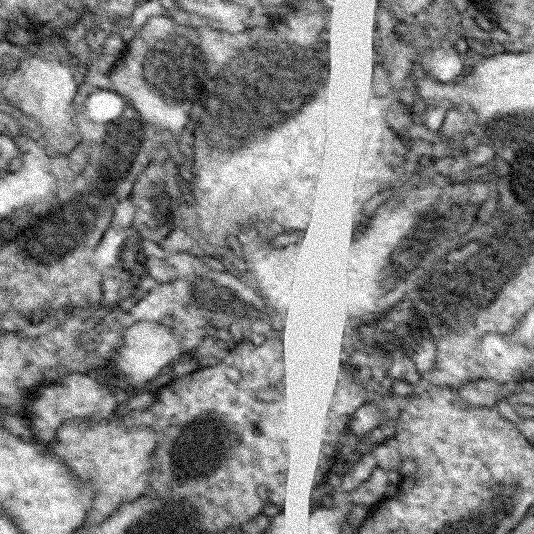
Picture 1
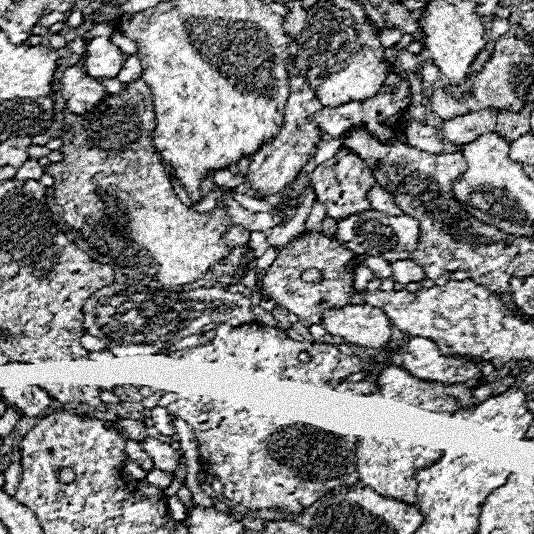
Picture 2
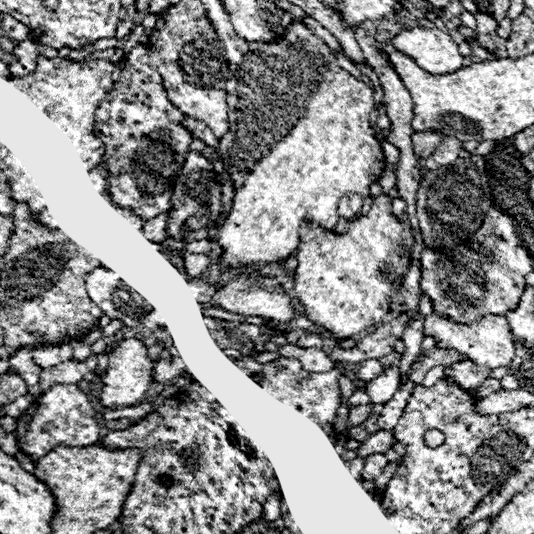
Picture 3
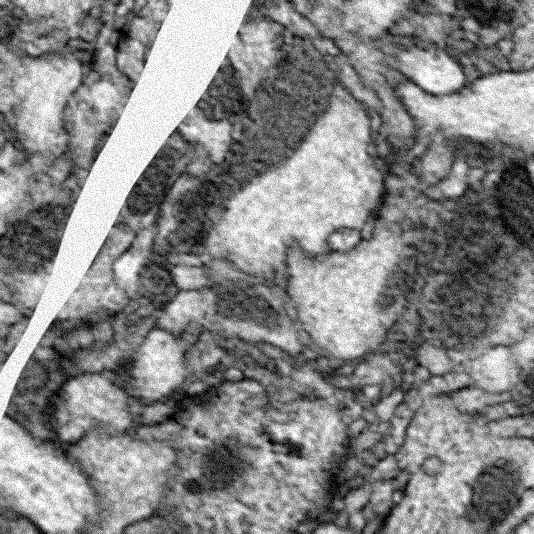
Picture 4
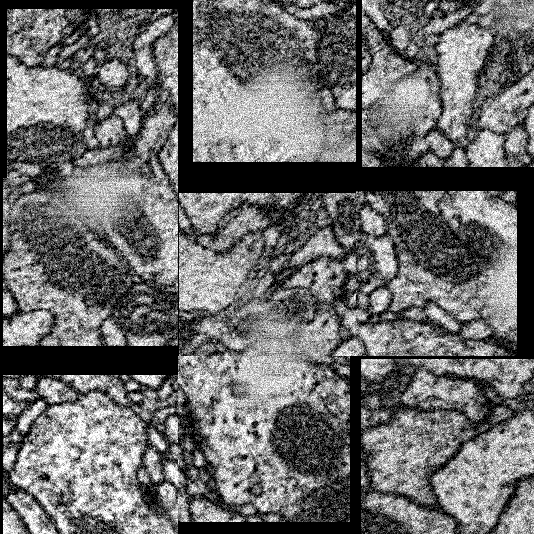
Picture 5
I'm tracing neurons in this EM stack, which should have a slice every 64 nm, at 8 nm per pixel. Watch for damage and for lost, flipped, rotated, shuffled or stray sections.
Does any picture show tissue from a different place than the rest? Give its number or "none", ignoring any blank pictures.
none

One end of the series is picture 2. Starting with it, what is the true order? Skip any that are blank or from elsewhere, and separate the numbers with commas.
2, 5, 1, 4, 3

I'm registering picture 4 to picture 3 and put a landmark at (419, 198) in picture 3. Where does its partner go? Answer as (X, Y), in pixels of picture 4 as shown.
(426, 233)

